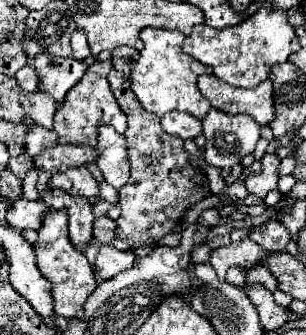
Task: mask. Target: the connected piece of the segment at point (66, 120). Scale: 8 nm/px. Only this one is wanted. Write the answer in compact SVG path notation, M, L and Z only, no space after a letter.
M95 61L85 71L83 79L75 87L71 87L71 91L67 91L65 99L57 103L53 129L59 135L59 143L87 143L95 147L99 125L111 125L117 133L125 133L127 119L119 109L119 105L115 103L115 97L109 89L109 81L107 81L109 71L111 71L111 61Z

